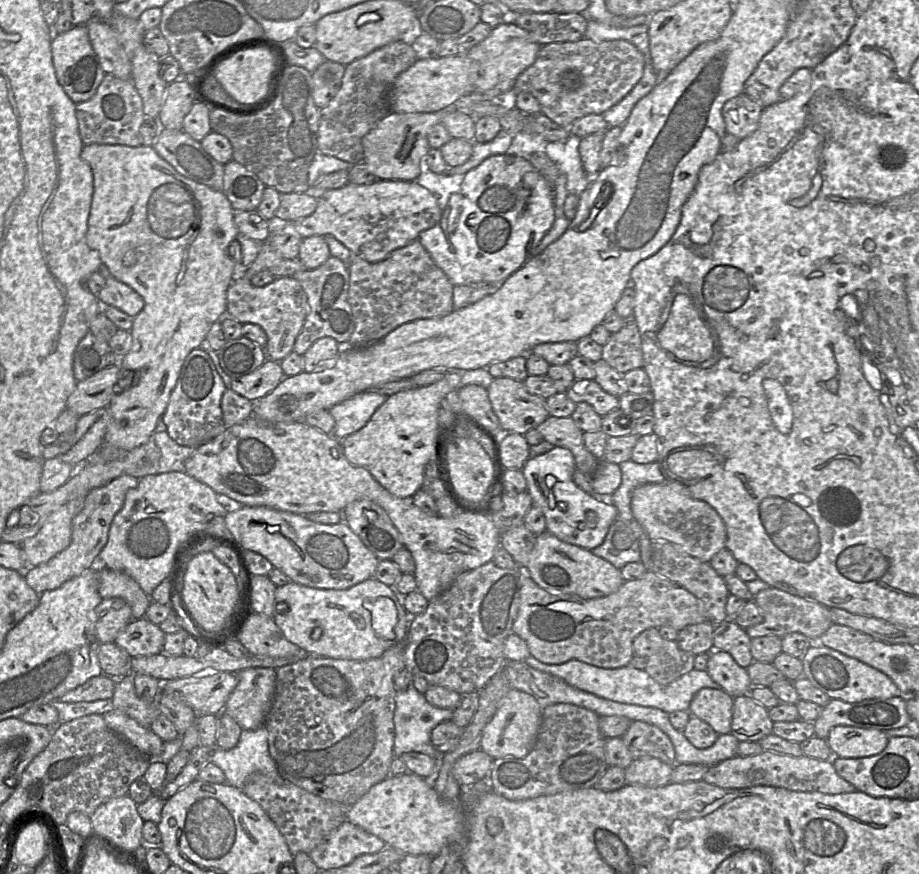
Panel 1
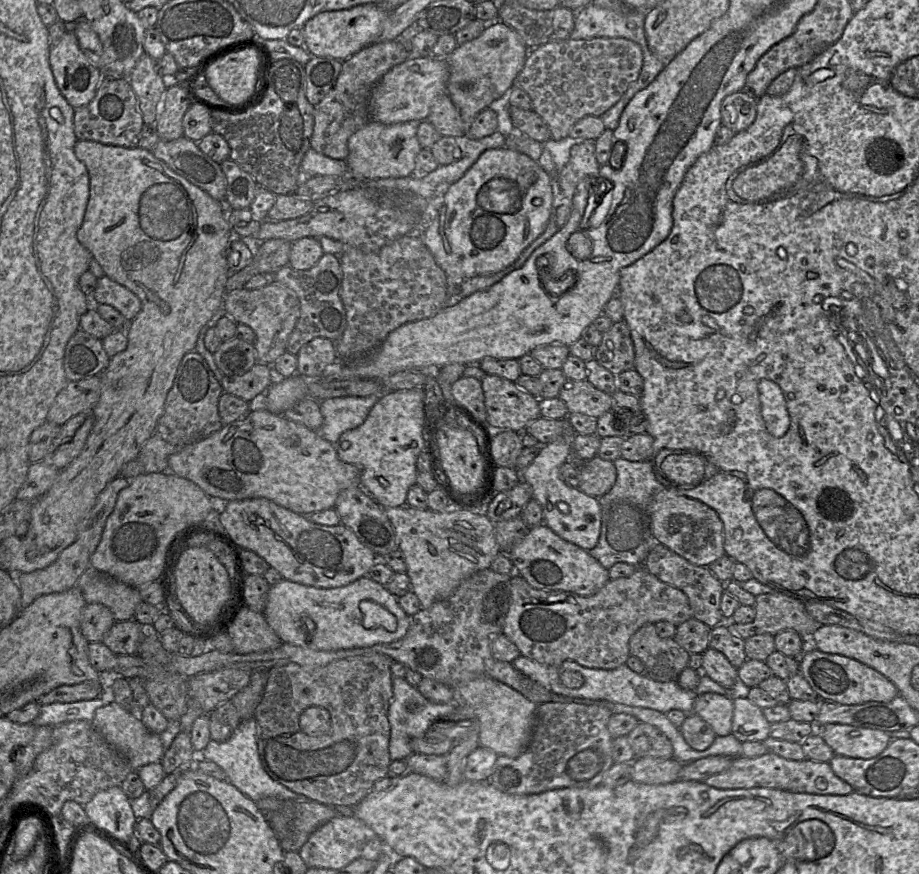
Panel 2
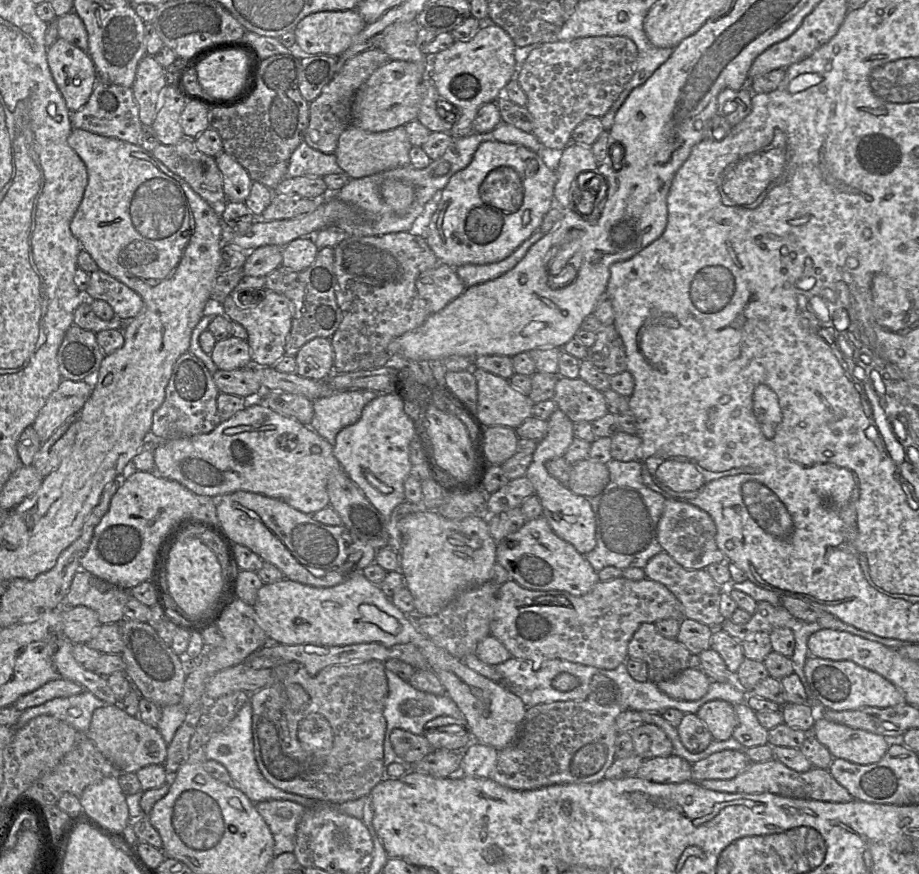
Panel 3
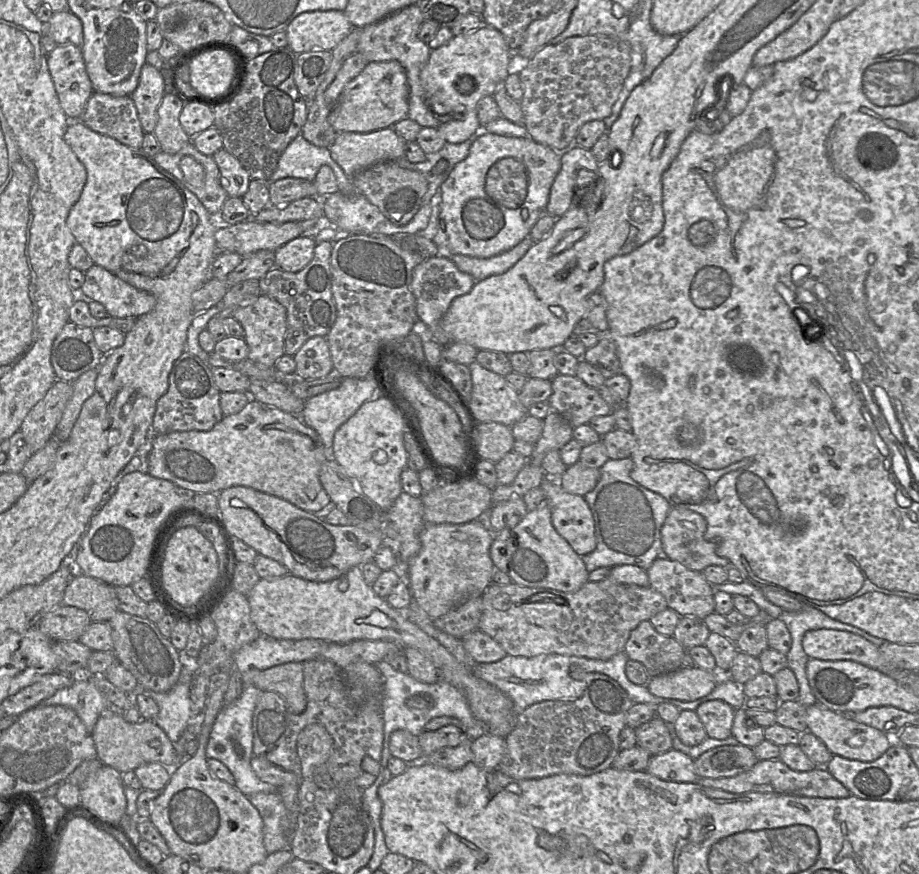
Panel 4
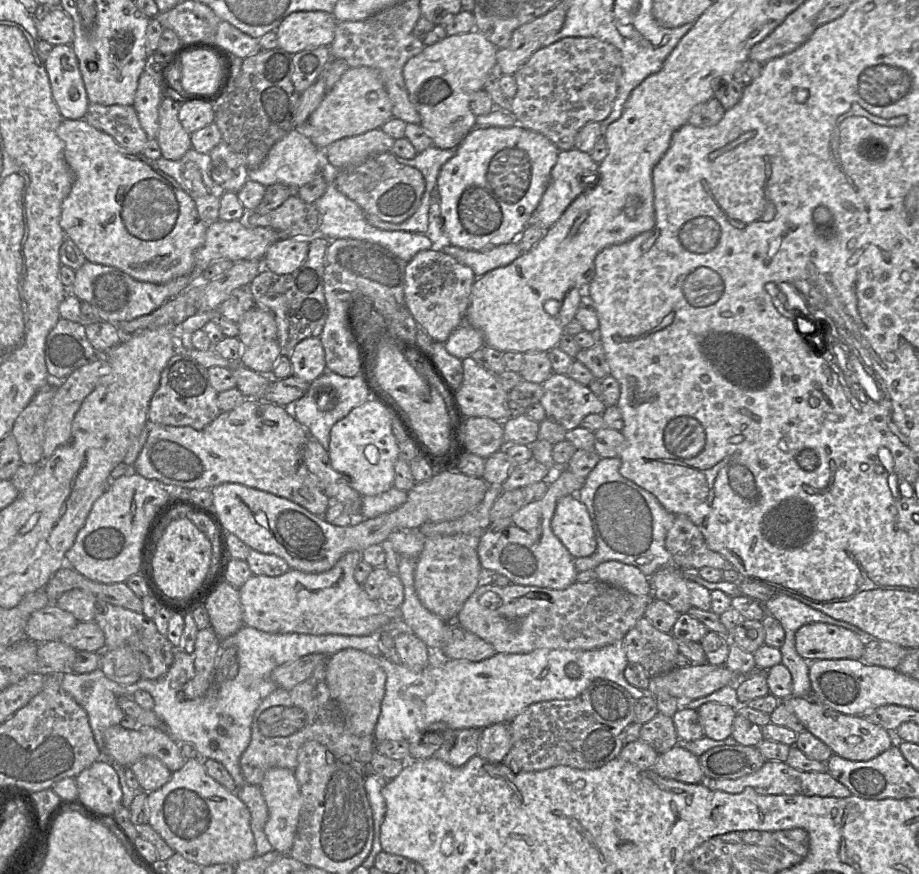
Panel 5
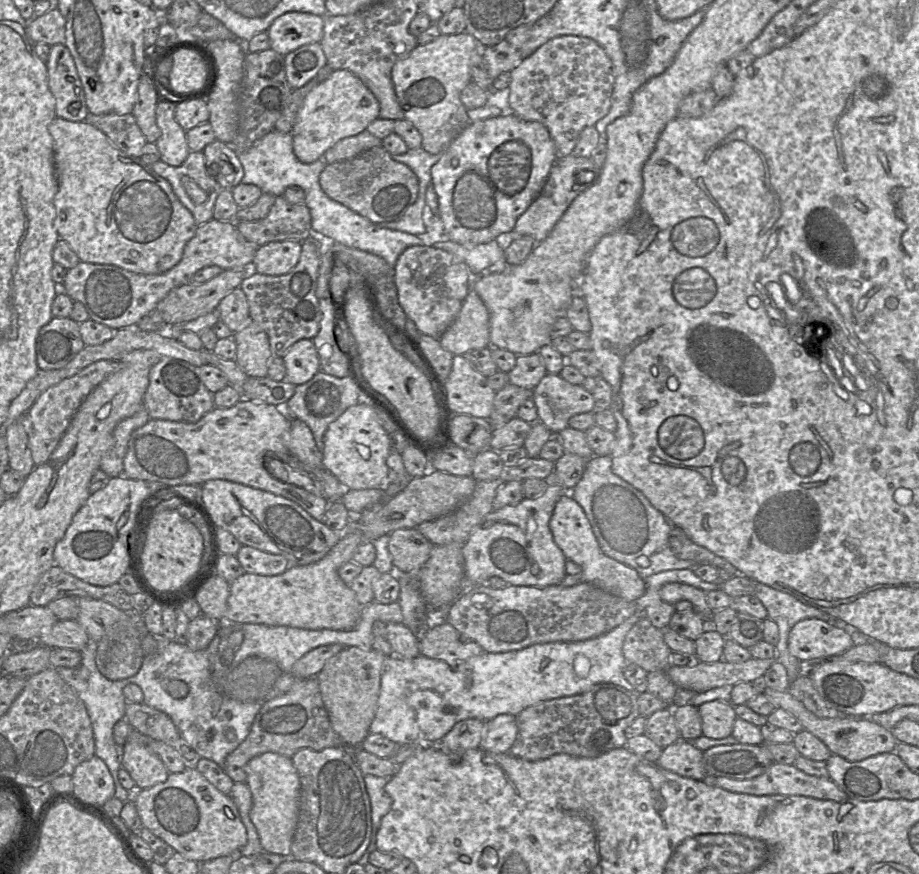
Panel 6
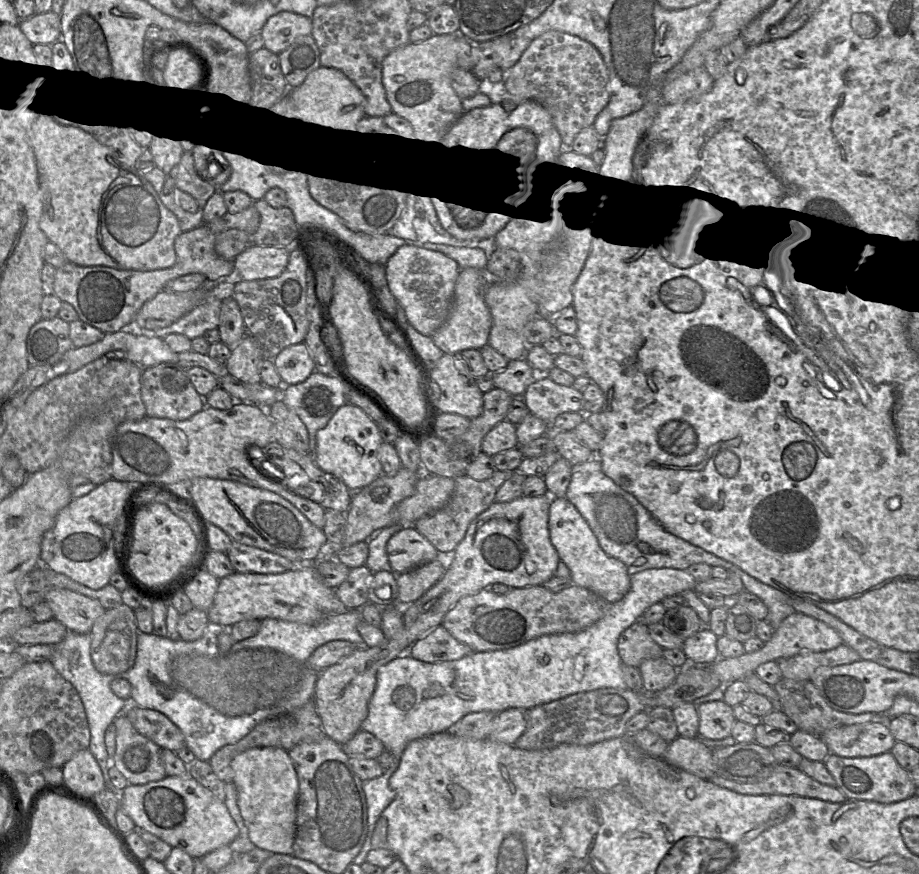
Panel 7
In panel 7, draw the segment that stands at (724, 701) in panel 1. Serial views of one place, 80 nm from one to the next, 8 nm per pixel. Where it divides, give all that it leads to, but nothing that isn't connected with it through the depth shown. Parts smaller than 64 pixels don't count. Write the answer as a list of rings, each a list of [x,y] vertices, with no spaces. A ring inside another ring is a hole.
[[[712,701],[697,707],[699,735],[697,738],[722,740],[732,734],[736,718],[733,708],[724,701]]]

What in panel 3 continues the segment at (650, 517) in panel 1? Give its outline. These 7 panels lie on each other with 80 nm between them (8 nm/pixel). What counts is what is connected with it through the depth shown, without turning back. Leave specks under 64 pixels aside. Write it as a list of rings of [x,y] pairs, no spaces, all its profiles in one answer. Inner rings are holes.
[[[666,498],[657,526],[658,542],[664,552],[686,569],[706,569],[726,557],[716,543],[716,526],[708,513],[682,500]]]

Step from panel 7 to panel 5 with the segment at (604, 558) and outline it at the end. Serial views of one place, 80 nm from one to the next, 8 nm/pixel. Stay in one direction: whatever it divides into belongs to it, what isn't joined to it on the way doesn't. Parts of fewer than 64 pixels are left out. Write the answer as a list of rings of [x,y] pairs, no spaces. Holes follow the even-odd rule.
[[[576,494],[559,499],[551,529],[575,558],[590,556],[596,550],[596,537],[587,507]],[[606,561],[594,568],[597,579],[635,595],[651,595],[649,578],[638,568],[620,561]]]

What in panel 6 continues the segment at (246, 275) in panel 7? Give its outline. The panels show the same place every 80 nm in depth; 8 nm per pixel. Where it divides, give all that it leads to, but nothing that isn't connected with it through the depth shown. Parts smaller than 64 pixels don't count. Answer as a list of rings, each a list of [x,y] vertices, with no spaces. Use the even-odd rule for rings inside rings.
[[[273,241],[259,246],[251,264],[251,270],[269,276],[281,276],[290,272],[298,263],[302,242]]]

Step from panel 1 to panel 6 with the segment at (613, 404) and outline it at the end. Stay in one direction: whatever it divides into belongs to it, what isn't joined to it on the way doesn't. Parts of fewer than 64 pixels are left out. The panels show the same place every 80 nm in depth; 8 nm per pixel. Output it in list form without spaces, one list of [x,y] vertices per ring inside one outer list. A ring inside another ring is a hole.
[[[547,373],[533,388],[531,400],[537,408],[538,421],[543,423],[552,433],[557,434],[568,427],[569,419],[580,413],[596,410],[592,394],[582,385],[571,384],[559,374]]]

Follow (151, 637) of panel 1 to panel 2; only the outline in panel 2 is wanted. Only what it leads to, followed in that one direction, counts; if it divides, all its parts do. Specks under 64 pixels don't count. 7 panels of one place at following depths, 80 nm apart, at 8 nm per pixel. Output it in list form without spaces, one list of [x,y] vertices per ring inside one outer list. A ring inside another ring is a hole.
[[[133,619],[115,622],[101,642],[116,655],[136,655],[142,641],[142,626]]]

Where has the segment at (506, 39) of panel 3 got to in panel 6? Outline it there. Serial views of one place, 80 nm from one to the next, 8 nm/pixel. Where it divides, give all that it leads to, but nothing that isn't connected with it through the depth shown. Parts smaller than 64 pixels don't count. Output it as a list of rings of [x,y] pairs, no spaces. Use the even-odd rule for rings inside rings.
[[[466,32],[441,34],[434,41],[418,44],[392,68],[392,82],[404,119],[418,129],[422,136],[421,148],[431,154],[442,153],[471,123],[460,94],[472,81],[470,59],[477,42],[474,36]]]

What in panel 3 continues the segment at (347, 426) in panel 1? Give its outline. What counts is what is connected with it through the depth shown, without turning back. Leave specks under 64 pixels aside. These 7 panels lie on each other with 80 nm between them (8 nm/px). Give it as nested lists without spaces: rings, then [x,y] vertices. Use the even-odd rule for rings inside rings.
[[[349,389],[313,400],[314,416],[309,427],[334,446],[337,434],[356,423],[364,407],[378,394],[372,390]]]

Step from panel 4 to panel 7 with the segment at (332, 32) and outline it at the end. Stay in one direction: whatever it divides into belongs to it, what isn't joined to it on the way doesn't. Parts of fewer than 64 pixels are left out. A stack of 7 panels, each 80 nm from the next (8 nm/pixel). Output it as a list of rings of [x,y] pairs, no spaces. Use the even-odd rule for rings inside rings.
[[[287,11],[271,16],[260,31],[264,40],[264,48],[277,55],[297,38],[311,35],[311,32],[311,18]]]

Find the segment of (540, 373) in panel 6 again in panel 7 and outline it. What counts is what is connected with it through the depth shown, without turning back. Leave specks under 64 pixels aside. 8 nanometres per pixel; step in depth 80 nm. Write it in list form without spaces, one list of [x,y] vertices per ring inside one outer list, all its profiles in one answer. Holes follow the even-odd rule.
[[[524,357],[510,360],[505,369],[492,374],[495,388],[502,389],[513,397],[523,396],[538,375]]]

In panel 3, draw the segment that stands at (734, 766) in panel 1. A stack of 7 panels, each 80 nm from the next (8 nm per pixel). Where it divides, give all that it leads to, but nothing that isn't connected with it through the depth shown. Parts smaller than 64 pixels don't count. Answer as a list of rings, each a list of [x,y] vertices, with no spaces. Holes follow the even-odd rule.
[[[775,758],[765,762],[752,762],[732,779],[707,779],[696,782],[706,789],[727,793],[772,793],[784,797],[826,802],[849,802],[853,799],[853,796],[833,778],[828,769],[812,767],[807,772],[796,772]]]

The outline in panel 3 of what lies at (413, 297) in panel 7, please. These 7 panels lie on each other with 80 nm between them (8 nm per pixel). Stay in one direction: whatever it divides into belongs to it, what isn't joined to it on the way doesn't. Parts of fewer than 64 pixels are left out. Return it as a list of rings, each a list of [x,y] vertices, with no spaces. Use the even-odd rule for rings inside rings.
[[[445,263],[422,272],[416,280],[418,294],[426,301],[431,314],[444,309],[466,288],[455,268]]]

